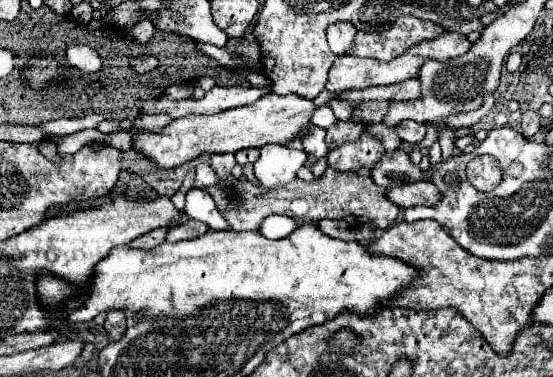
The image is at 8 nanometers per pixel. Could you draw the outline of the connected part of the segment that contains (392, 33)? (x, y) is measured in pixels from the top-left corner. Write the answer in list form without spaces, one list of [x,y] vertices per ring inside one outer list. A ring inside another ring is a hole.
[[[399,16],[395,24],[381,34],[357,32],[355,46],[349,54],[363,58],[377,58],[379,62],[389,62],[407,52],[417,42],[433,40],[443,32],[445,28],[435,22],[419,20],[415,16]]]

